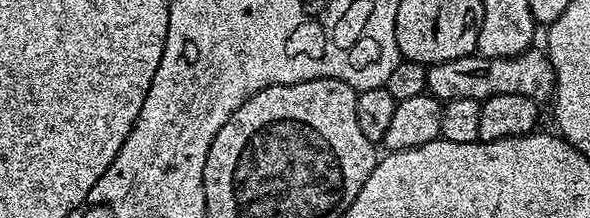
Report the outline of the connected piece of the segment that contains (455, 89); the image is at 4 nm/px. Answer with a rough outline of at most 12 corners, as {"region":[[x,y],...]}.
{"region":[[547,50],[429,66],[426,92],[484,102],[554,92]]}

